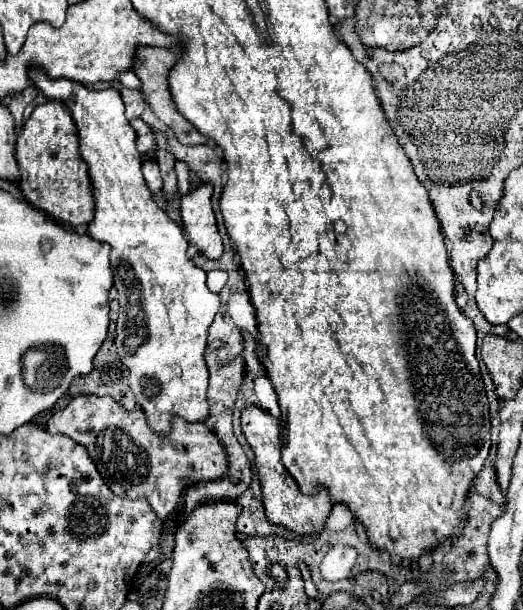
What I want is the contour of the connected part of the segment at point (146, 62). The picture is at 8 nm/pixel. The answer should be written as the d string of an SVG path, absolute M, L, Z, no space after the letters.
M138 46L136 48L136 54L134 54L134 68L132 72L140 78L142 82L142 96L144 100L150 104L152 112L166 124L174 130L174 134L178 136L178 140L182 144L188 144L188 146L194 146L194 144L204 144L208 138L204 138L174 106L172 102L172 96L170 96L170 90L168 90L168 82L166 82L166 76L168 76L168 70L174 66L174 62L178 60L178 52L172 52L168 48L156 48L156 46Z

